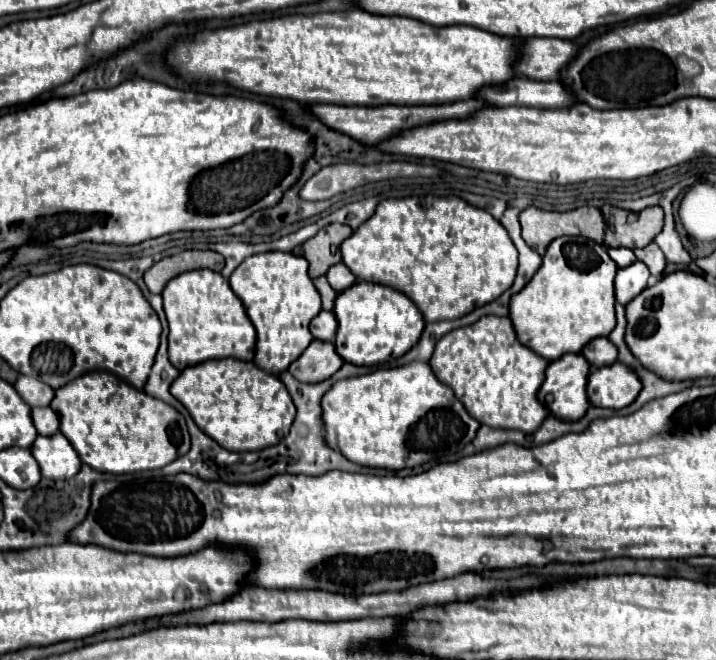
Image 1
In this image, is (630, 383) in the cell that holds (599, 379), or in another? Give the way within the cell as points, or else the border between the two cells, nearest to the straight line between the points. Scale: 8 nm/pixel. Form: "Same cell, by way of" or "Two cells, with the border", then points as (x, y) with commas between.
Same cell, by way of (610, 373)

